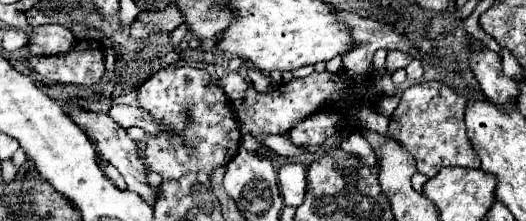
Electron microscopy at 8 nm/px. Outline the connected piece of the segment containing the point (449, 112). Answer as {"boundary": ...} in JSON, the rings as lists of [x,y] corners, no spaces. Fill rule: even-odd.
{"boundary":[[[418,82],[408,86],[402,92],[402,104],[394,110],[396,116],[390,118],[388,140],[398,142],[411,153],[416,162],[417,172],[426,176],[436,176],[446,166],[464,166],[480,168],[480,158],[472,148],[472,142],[466,134],[464,112],[468,96],[456,92],[446,82]]]}

